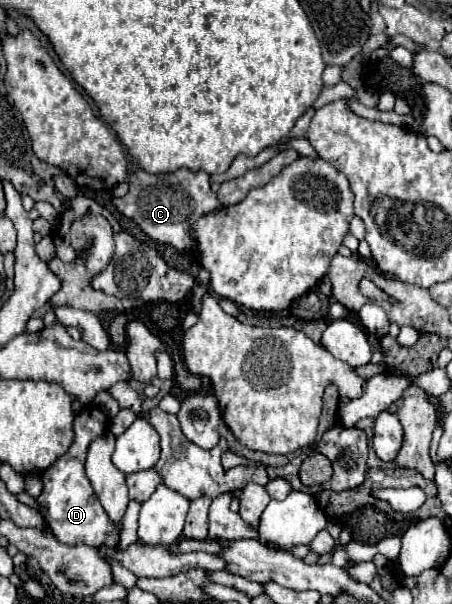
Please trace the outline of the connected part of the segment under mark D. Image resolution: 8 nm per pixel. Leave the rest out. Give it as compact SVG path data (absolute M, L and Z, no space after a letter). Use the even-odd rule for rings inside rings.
M91 404L91 408L83 408L75 416L75 424L73 424L75 440L73 440L71 448L53 466L49 466L41 476L43 492L37 498L37 502L41 506L41 514L49 526L49 532L55 534L55 538L63 544L69 544L69 546L87 544L87 546L95 546L95 548L101 544L107 544L107 546L119 544L119 528L107 518L105 510L101 508L99 500L95 498L95 492L85 474L87 450L89 450L91 442L95 438L99 438L99 434L107 432L107 426L109 426L109 416L99 406Z

